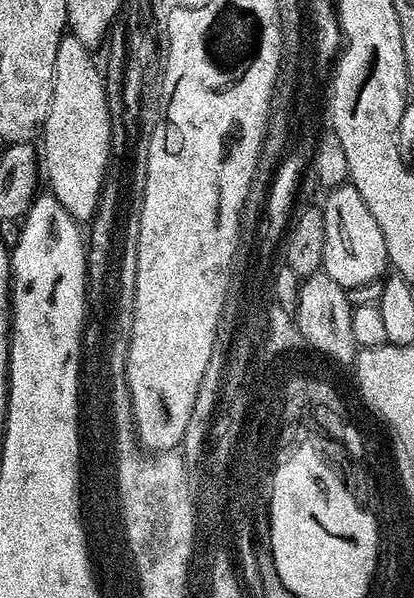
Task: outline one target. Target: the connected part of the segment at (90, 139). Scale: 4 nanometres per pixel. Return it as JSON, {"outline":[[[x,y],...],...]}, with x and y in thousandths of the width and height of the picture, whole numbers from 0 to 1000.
{"outline":[[[171,55],[157,57],[155,67],[140,75],[140,95],[130,109],[130,156],[121,189],[106,204],[101,234],[101,273],[111,281],[111,309],[121,323],[147,339],[159,353],[188,370],[220,368],[242,336],[251,298],[266,286],[261,264],[275,259],[271,247],[268,196],[258,181],[256,149],[244,114],[232,114],[222,100],[225,87]]]}

